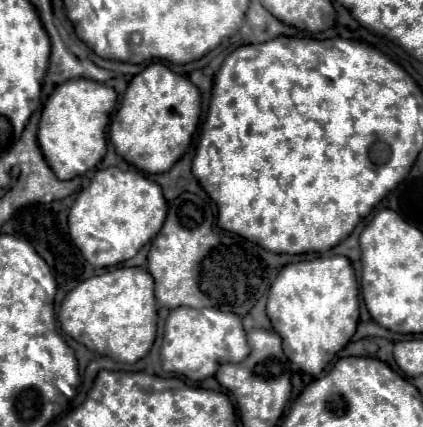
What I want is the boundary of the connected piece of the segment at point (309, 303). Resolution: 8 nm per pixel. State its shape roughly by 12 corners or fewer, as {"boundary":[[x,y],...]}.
{"boundary":[[344,255],[286,265],[266,313],[286,357],[318,375],[352,339]]}

